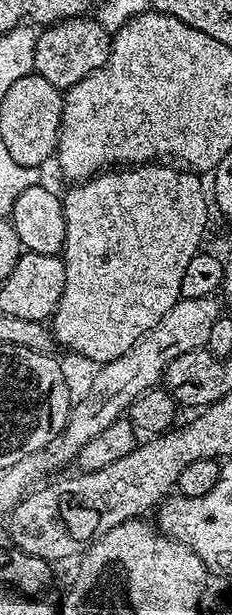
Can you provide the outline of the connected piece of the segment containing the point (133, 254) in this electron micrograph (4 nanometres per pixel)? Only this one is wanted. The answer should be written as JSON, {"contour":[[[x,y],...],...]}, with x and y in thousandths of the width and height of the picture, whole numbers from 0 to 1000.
{"contour":[[[655,265],[647,268],[586,268],[578,272],[513,272],[491,278],[414,281],[409,286],[388,288],[379,294],[310,299],[302,302],[306,309],[297,309],[289,315],[280,312],[267,315],[263,325],[272,330],[272,341],[280,343],[280,366],[289,369],[284,393],[272,397],[272,410],[263,413],[272,420],[272,433],[280,434],[280,473],[263,480],[250,499],[237,502],[233,515],[216,517],[211,522],[216,540],[228,543],[233,553],[250,556],[250,559],[259,554],[280,566],[310,567],[315,572],[345,574],[358,580],[379,580],[384,585],[409,587],[405,590],[457,590],[466,587],[483,587],[487,584],[504,584],[522,577],[539,577],[578,561],[595,558],[595,554],[612,554],[655,535],[685,533],[685,527],[694,525],[703,514],[716,512],[716,509],[733,506],[772,488],[780,488],[772,475],[780,473],[780,454],[797,447],[797,434],[815,434],[815,421],[832,421],[853,415],[853,411],[862,411],[871,398],[858,397],[871,395],[875,384],[892,379],[892,333],[901,340],[901,320],[897,315],[892,320],[875,315],[875,301],[853,293],[871,294],[836,280],[793,278],[772,272],[741,272],[720,265]]]}

